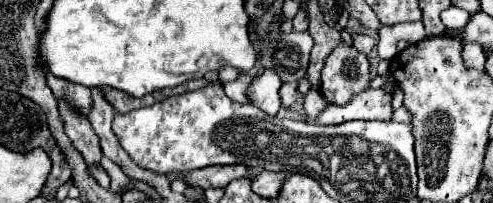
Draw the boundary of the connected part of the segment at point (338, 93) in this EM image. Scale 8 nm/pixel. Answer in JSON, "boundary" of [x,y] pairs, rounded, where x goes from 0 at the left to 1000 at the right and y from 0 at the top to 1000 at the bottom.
{"boundary":[[[692,202],[659,291],[651,350],[651,468],[675,507],[704,507],[720,458],[748,438],[748,300],[740,261]]]}

